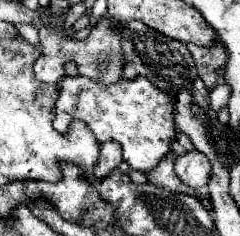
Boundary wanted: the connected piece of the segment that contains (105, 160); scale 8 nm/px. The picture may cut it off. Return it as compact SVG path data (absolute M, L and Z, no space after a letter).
M108 140L108 144L102 144L102 152L100 152L100 160L96 166L96 176L106 176L110 170L118 168L118 164L122 162L122 152L120 152L120 144L116 144L116 140Z

